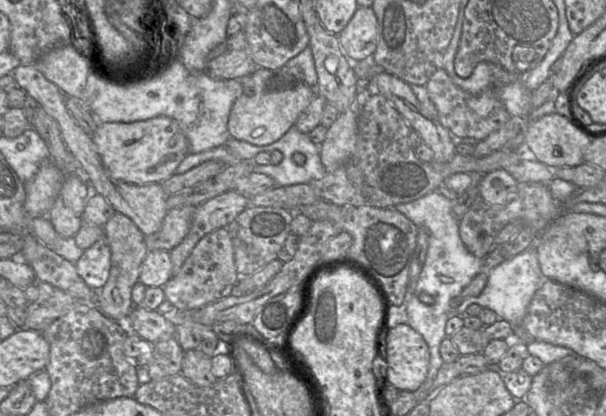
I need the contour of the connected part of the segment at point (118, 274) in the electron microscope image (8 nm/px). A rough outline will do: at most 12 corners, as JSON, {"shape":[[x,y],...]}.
{"shape":[[115,212],[103,227],[83,224],[73,238],[85,251],[102,236],[111,249],[97,307],[126,322],[132,288],[148,253],[146,237]]}

